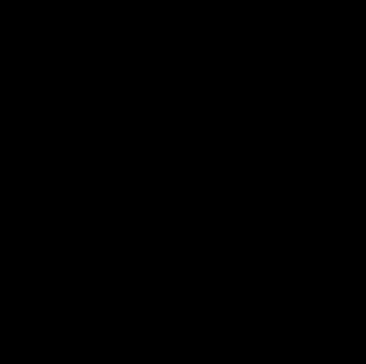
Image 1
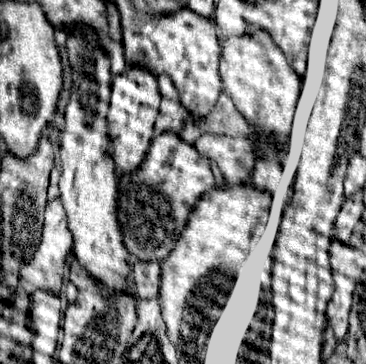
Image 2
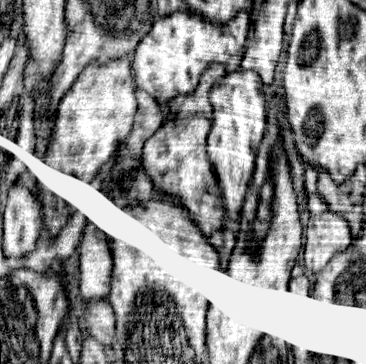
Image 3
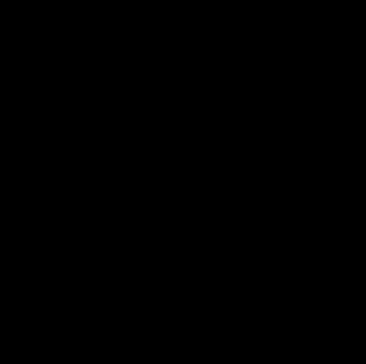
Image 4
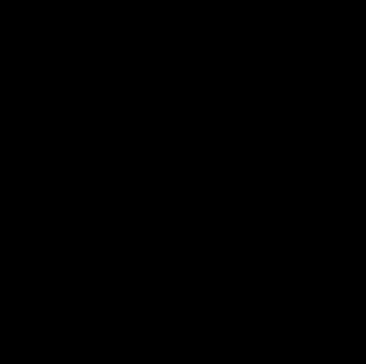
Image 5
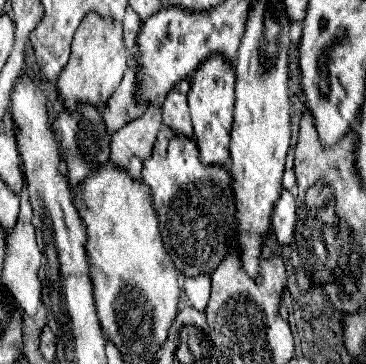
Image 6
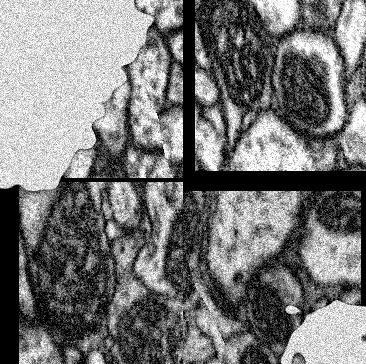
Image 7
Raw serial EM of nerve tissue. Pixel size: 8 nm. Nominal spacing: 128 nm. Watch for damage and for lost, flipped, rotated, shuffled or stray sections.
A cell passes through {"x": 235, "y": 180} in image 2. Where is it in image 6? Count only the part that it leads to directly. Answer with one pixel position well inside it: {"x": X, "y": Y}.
{"x": 136, "y": 138}

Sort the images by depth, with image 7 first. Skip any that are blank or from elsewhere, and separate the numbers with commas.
7, 6, 2, 3

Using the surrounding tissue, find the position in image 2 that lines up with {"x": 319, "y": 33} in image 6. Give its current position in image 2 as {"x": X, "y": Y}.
{"x": 33, "y": 31}

